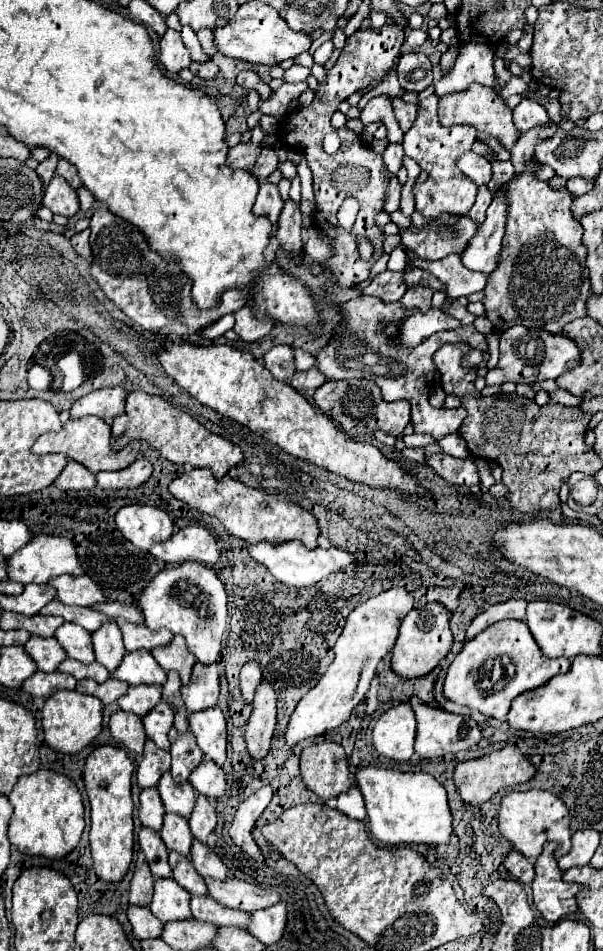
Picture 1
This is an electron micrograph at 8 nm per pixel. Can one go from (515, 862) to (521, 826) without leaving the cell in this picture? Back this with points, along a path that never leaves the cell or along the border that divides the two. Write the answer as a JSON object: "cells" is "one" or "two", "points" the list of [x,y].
{"cells":"two","points":[[513,849],[516,849],[518,852],[521,852],[526,858],[534,860]]}

